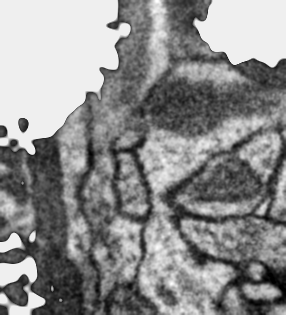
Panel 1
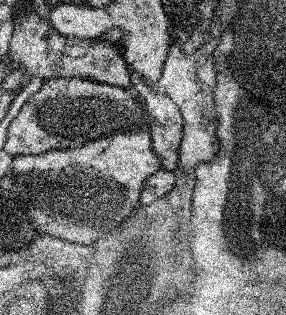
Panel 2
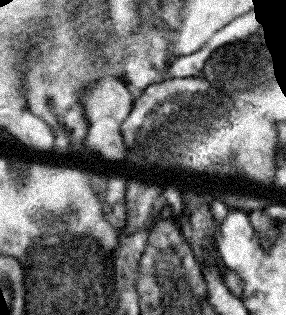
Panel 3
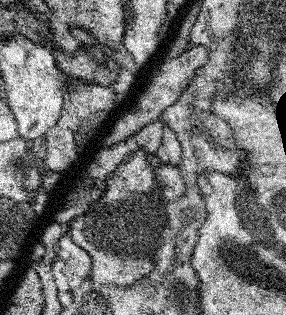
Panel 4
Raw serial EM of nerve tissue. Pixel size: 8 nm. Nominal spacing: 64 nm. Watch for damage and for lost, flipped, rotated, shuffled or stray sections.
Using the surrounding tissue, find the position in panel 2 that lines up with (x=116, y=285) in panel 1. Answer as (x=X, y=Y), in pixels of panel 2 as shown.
(x=197, y=41)

